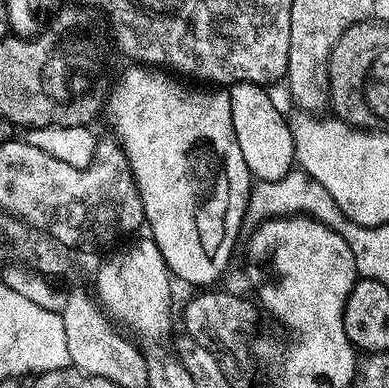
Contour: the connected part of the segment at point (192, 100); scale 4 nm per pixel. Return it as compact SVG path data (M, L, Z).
M128 66L119 73L118 81L115 83L106 105L107 115L112 115L112 120L116 123L115 135L124 148L126 158L130 162L130 170L136 179L138 194L142 198L144 207L144 224L149 228L151 240L153 240L158 250L161 251L162 258L169 273L178 281L185 280L188 284L200 284L196 286L212 286L216 279L224 272L224 267L228 264L228 259L232 256L232 251L236 248L236 239L240 236L240 227L246 224L245 212L248 208L248 198L254 185L252 172L247 168L246 160L243 158L242 149L238 146L237 135L234 132L234 121L231 117L230 98L227 91L208 90L203 92L203 87L187 88L183 79L169 74L164 70L157 70L152 66Z

